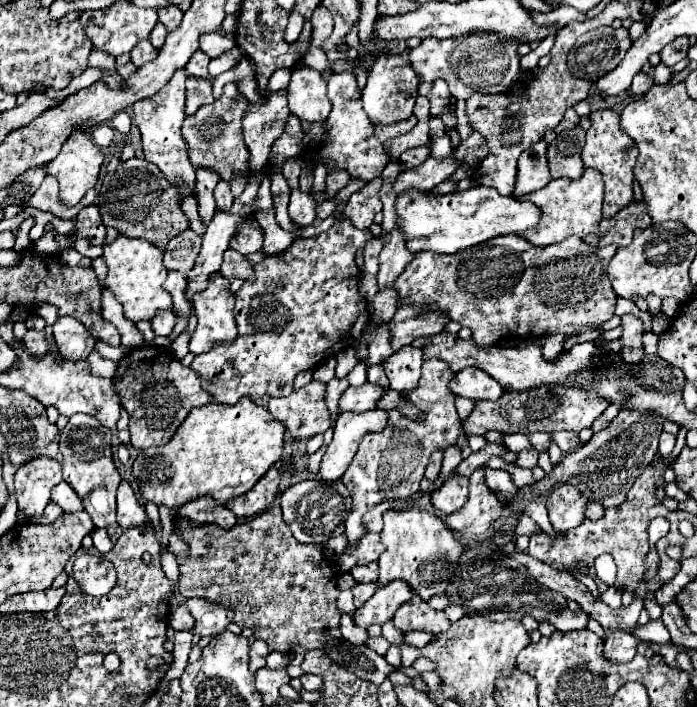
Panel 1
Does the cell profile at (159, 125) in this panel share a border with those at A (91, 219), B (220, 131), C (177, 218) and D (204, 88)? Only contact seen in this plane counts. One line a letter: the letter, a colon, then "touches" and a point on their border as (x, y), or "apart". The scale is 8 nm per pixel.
A: apart
B: touches (186, 144)
C: touches (164, 176)
D: touches (184, 96)

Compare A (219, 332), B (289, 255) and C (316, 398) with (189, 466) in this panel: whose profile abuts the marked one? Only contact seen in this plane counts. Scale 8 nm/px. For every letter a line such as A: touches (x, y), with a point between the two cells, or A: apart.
A: apart
B: touches (238, 400)
C: touches (275, 419)

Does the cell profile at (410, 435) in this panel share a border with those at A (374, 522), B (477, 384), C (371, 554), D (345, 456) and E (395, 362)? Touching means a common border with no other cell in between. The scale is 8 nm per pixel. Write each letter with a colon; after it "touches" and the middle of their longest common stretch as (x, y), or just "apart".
A: touches (375, 506)
B: touches (449, 387)
C: touches (358, 540)
D: touches (362, 440)
E: touches (419, 378)

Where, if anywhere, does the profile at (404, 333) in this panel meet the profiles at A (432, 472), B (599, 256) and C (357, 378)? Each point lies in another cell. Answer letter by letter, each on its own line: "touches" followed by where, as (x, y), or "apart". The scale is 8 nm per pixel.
A: apart
B: touches (440, 313)
C: apart

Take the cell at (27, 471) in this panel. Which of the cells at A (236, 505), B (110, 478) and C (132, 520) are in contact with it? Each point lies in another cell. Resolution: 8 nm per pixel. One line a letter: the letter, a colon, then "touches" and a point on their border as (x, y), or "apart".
A: apart
B: touches (62, 470)
C: apart

